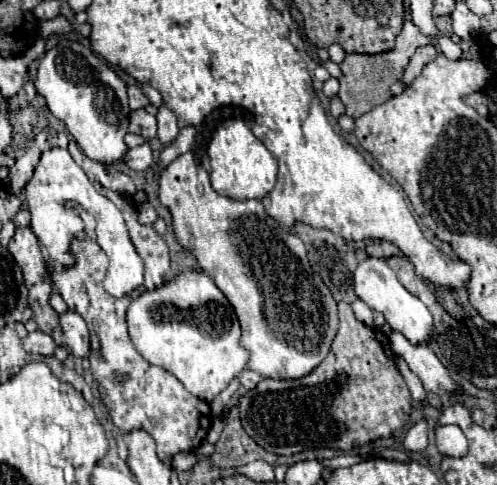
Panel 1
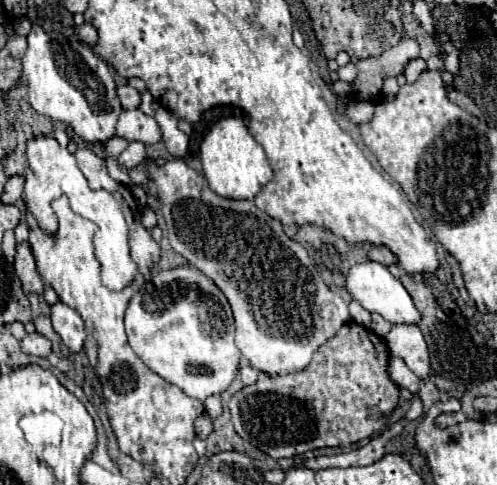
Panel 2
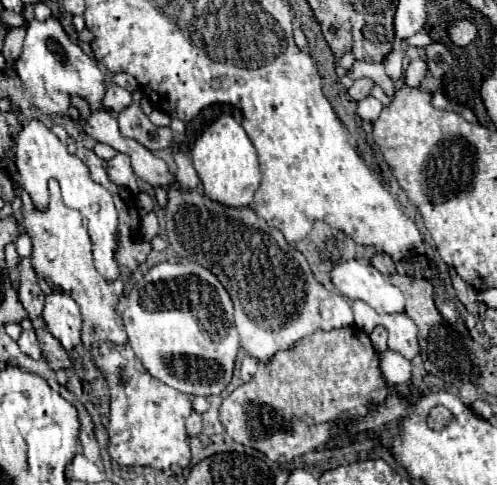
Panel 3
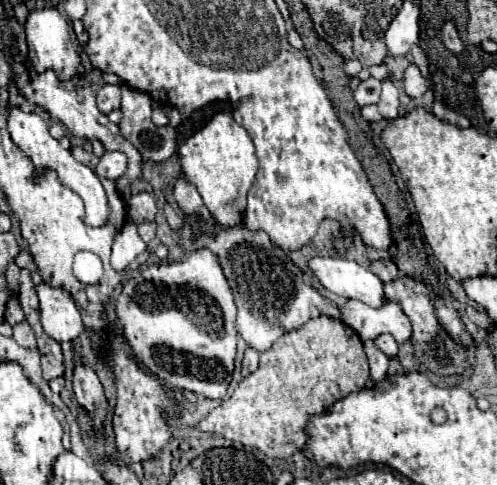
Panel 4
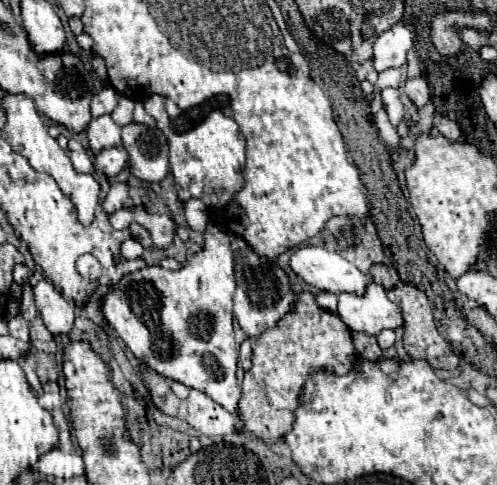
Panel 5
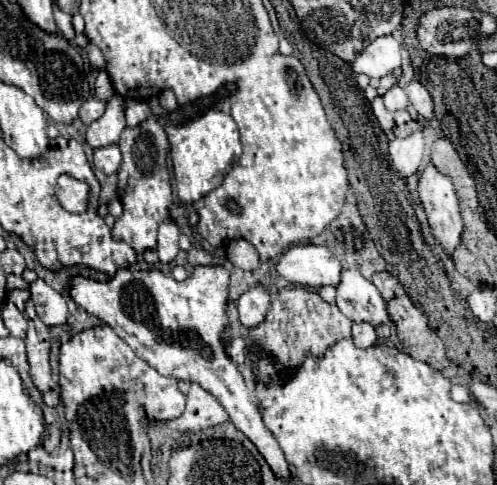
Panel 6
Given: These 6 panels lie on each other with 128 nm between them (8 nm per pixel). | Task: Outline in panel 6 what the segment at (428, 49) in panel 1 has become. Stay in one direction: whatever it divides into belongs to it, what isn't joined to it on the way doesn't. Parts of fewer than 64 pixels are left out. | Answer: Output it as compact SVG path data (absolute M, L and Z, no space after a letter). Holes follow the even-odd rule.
M412 80L412 82L406 86L406 96L408 96L410 104L412 104L414 110L420 114L422 120L432 120L432 118L434 118L432 96L430 96L430 92L428 92L418 80Z

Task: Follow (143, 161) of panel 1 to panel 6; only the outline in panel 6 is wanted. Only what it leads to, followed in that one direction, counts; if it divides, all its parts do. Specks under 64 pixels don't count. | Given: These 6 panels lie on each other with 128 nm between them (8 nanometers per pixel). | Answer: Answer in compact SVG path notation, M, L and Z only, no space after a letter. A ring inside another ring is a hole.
M116 144L96 148L94 156L92 156L92 162L94 162L96 170L100 170L104 174L116 174L118 166L120 166L120 160L122 160L122 156L120 156L120 150L118 150Z

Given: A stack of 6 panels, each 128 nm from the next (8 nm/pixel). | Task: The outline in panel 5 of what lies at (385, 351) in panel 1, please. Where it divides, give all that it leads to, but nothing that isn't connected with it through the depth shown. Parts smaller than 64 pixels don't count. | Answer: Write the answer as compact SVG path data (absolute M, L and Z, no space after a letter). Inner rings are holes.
M296 292L296 302L274 328L268 328L256 338L252 348L252 368L242 382L240 400L240 430L250 432L258 440L278 442L294 422L294 408L304 386L306 376L316 368L330 368L336 374L346 374L352 368L352 354L356 352L348 326L338 314L328 312L316 304L312 292Z

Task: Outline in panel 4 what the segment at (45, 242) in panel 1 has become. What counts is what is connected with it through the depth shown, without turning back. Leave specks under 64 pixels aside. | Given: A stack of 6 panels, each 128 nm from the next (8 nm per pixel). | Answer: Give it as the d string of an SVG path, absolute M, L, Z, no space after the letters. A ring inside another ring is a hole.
M12 106L10 114L8 114L8 132L10 132L12 140L20 146L20 150L24 150L24 154L34 162L34 166L46 166L46 168L54 170L58 174L60 182L64 186L68 186L70 190L74 190L82 198L82 202L86 206L84 224L88 224L88 226L102 226L108 220L108 212L110 210L108 210L106 194L104 194L104 188L102 188L98 176L88 166L84 166L78 160L74 160L70 150L62 148L62 144L50 136L46 122L36 112L22 110L20 106Z

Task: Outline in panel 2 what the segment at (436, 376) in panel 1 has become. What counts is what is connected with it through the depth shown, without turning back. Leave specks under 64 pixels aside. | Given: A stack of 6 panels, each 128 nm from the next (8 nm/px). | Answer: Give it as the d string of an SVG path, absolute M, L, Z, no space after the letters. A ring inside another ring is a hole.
M394 324L390 334L386 336L386 344L390 356L398 356L406 362L406 366L418 376L426 378L430 370L428 348L422 338L422 332L414 324Z

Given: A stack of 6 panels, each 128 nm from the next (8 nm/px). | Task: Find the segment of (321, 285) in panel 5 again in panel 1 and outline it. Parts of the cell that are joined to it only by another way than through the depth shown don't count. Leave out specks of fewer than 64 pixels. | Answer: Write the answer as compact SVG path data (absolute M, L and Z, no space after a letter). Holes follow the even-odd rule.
M368 258L358 264L358 268L354 270L354 292L374 312L382 312L392 330L402 332L414 344L428 342L428 336L432 334L430 310L400 284L396 272L384 262L384 258Z

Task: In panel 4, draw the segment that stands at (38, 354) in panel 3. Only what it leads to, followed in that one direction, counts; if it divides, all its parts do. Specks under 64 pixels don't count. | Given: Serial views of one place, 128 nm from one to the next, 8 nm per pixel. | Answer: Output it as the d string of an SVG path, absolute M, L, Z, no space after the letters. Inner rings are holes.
M24 320L24 322L18 322L16 326L14 326L14 340L20 344L20 346L24 346L24 348L30 348L30 350L34 350L36 348L36 338L34 338L34 332L32 332L32 328L28 326L28 322Z

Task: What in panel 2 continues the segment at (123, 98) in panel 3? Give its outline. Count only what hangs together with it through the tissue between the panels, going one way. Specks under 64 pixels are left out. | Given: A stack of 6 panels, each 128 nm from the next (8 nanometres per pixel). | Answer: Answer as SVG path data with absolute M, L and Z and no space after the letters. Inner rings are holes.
M118 86L116 92L118 92L120 104L122 104L124 110L138 108L138 104L140 104L140 94L138 94L136 88L132 88L132 86Z

